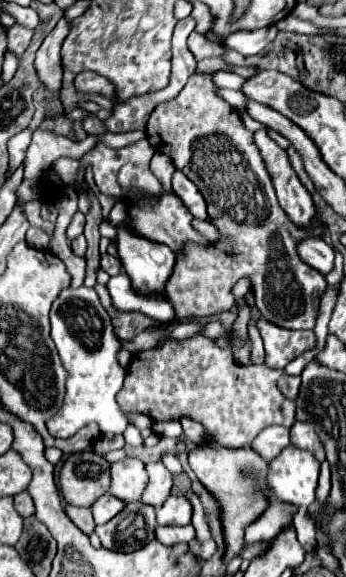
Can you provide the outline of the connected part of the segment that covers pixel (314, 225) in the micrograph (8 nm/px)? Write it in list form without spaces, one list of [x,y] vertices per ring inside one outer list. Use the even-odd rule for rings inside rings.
[[[193,73],[183,91],[173,101],[155,107],[145,131],[149,143],[159,153],[169,155],[173,165],[197,185],[207,201],[209,221],[219,231],[219,239],[209,245],[193,245],[193,241],[185,241],[165,287],[167,299],[173,303],[179,319],[189,315],[209,317],[231,309],[231,287],[241,277],[247,277],[255,295],[255,307],[267,321],[285,329],[313,329],[321,305],[321,293],[325,293],[325,277],[297,257],[297,241],[303,241],[305,237],[323,239],[327,223],[321,219],[321,215],[315,215],[305,229],[289,221],[289,215],[281,209],[275,197],[271,177],[253,141],[253,133],[245,129],[241,115],[217,95],[219,87],[213,83],[213,75],[215,73]]]

